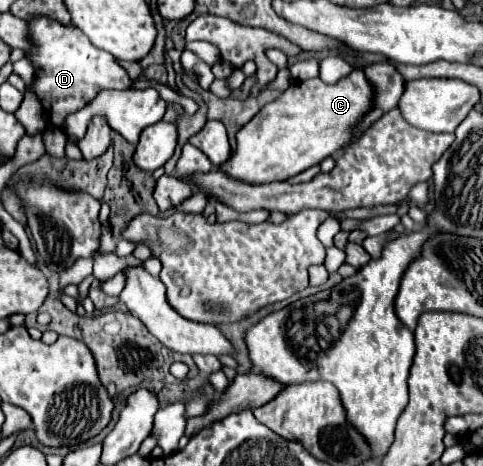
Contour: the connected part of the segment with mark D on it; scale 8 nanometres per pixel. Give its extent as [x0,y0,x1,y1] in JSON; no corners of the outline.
[27,17,131,127]

